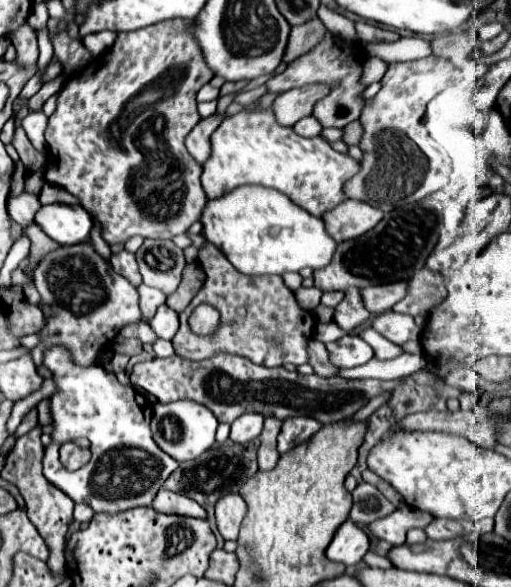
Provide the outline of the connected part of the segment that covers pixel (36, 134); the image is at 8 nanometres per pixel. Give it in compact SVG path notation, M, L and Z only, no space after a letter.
M31 111L25 119L23 119L23 129L29 137L29 141L33 143L35 149L45 151L47 143L45 143L45 127L47 127L47 115L43 111Z

